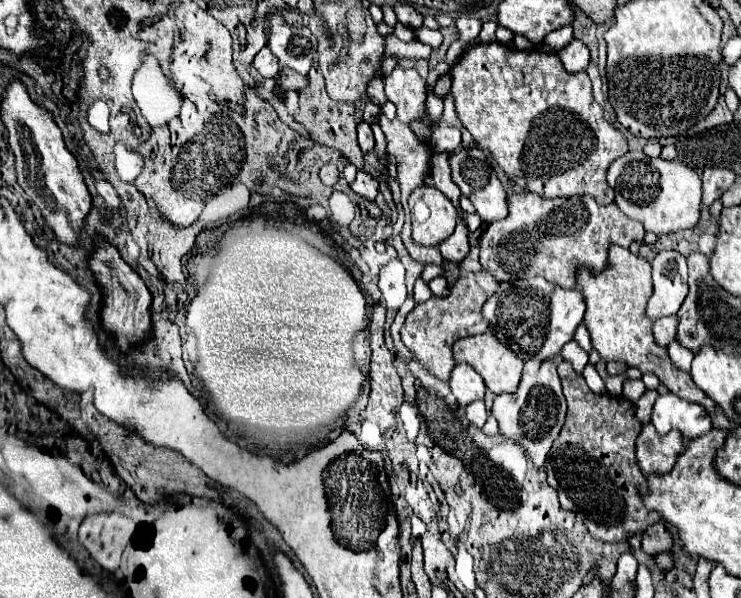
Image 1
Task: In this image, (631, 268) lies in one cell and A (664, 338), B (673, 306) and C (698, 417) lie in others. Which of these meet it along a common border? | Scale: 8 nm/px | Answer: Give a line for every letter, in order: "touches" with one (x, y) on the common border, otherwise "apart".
A: touches (654, 337)
B: touches (651, 294)
C: touches (691, 402)

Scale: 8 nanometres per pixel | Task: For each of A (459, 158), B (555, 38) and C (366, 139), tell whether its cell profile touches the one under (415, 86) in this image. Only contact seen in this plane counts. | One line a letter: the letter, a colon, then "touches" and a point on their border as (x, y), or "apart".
A: apart
B: apart
C: apart

